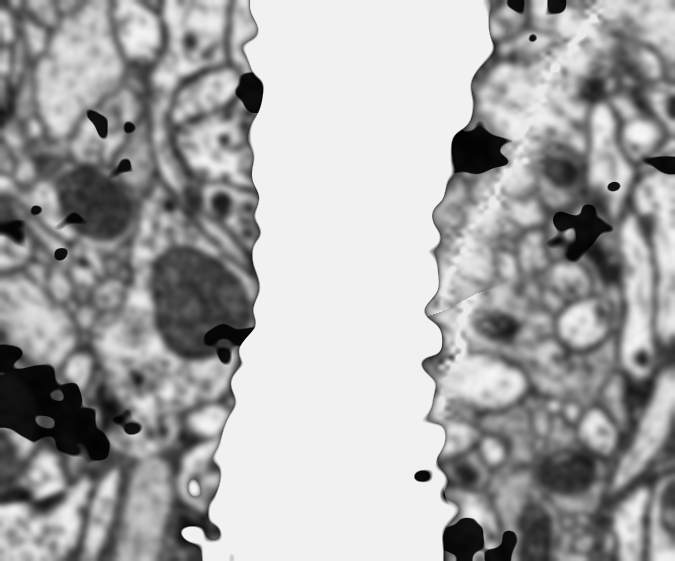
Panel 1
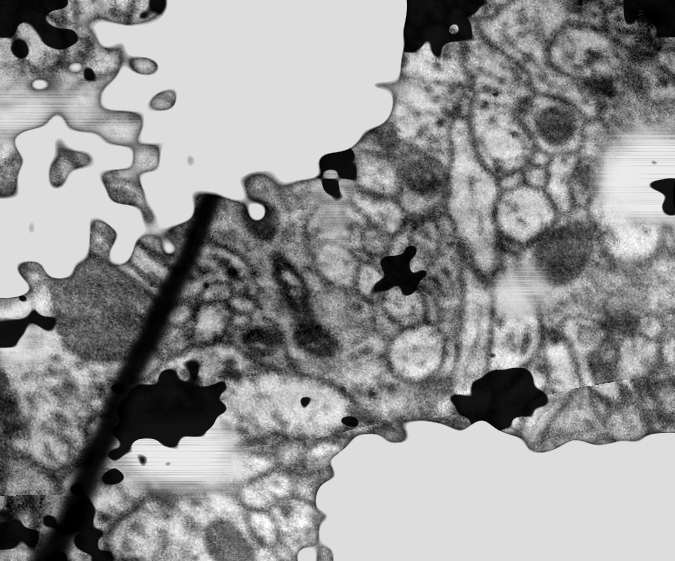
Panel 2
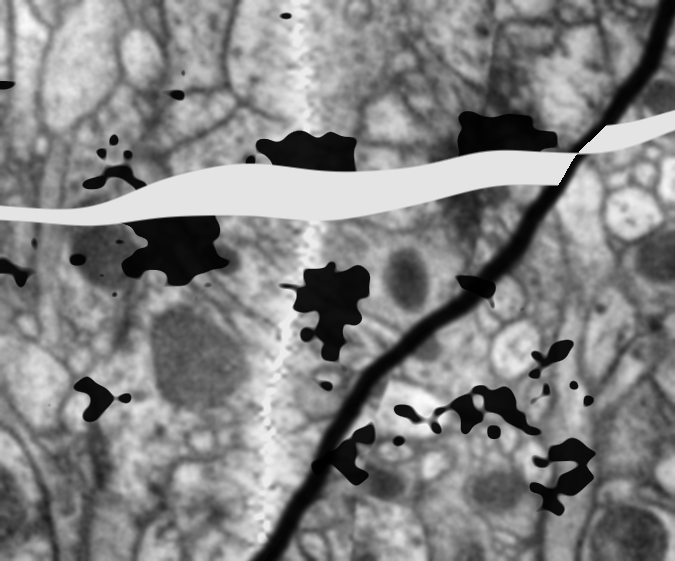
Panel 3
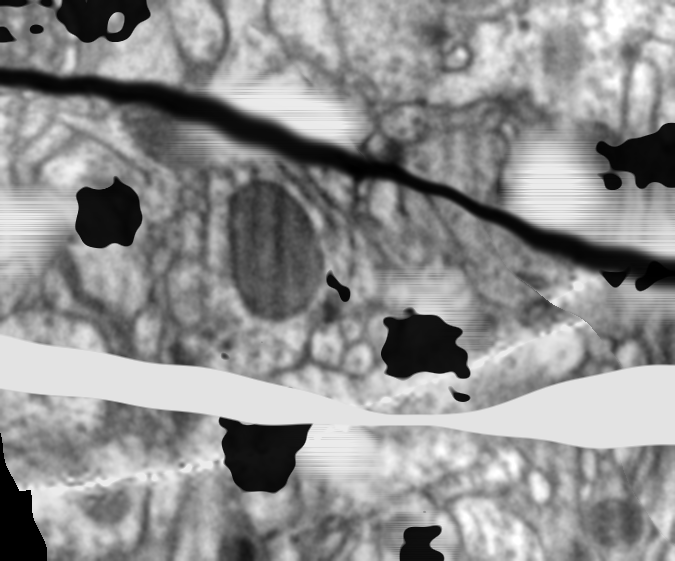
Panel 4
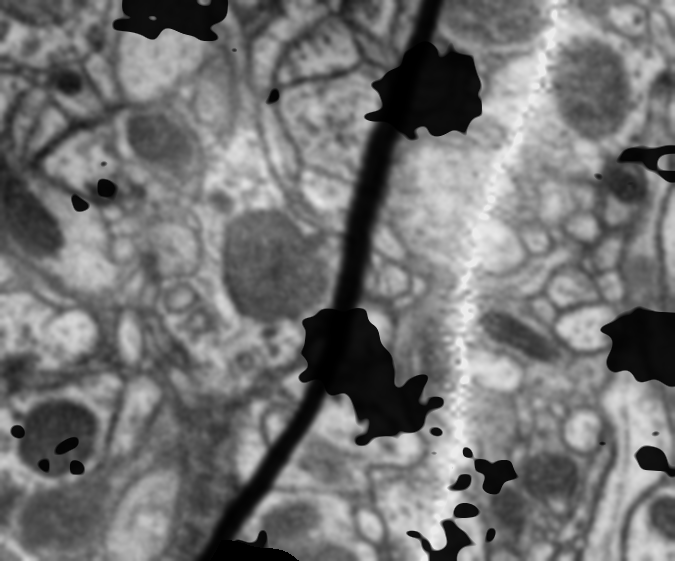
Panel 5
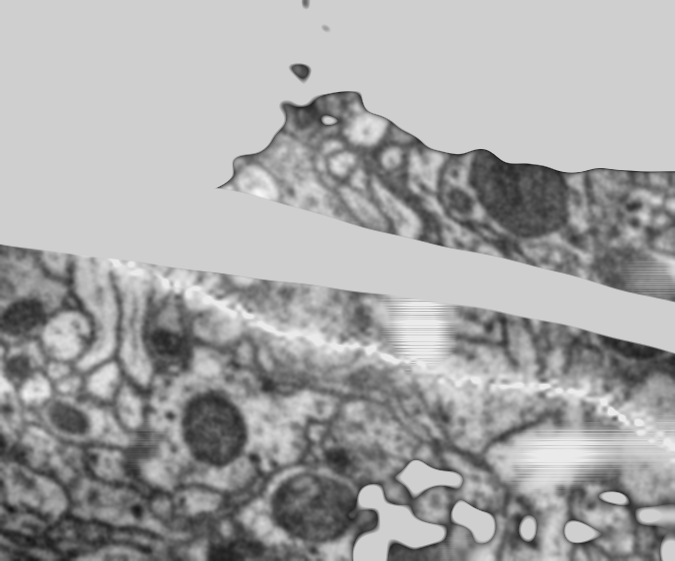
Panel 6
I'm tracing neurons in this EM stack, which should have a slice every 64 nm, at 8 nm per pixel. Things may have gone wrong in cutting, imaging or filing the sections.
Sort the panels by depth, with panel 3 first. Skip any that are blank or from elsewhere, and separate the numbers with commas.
3, 2, 1, 4, 6, 5

